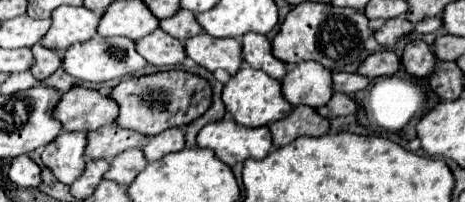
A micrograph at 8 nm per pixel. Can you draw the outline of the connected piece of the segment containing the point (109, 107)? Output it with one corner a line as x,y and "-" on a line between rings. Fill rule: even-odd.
71,88
55,106
53,118
59,120
67,132
87,132
113,124
117,118
117,106
109,96
101,96
97,90

